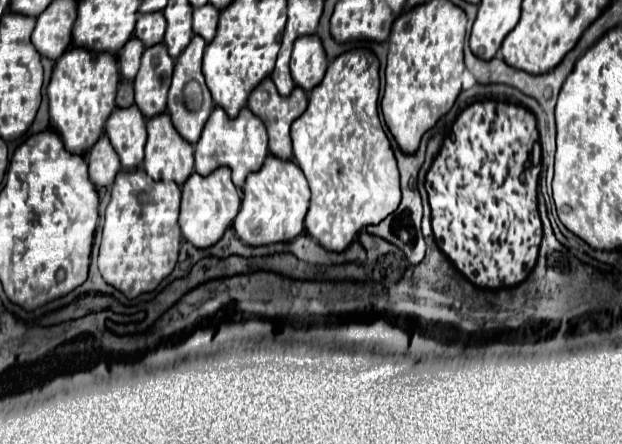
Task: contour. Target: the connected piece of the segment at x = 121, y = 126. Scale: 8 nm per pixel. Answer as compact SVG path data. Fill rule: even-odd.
M136 106L116 108L108 122L106 134L120 156L122 168L138 168L144 160L144 144L146 144L146 118L140 114Z

